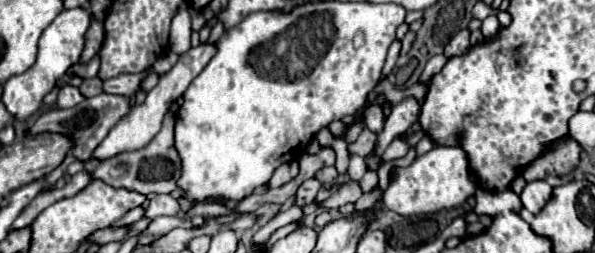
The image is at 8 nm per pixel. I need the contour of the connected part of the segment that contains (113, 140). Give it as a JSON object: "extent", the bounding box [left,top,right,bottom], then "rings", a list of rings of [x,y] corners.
{"extent":[94,43,216,161],"rings":[[[214,43],[198,45],[198,47],[194,47],[194,49],[186,51],[186,53],[182,53],[180,59],[178,59],[178,63],[176,63],[166,75],[162,75],[160,81],[158,81],[158,85],[146,95],[146,101],[144,101],[142,105],[132,107],[132,111],[130,111],[130,113],[108,133],[108,137],[96,147],[94,157],[104,161],[104,159],[110,159],[110,157],[114,157],[114,155],[118,155],[118,153],[122,153],[122,151],[136,151],[136,149],[142,149],[144,145],[148,145],[148,143],[154,139],[154,135],[160,131],[162,119],[164,119],[166,111],[170,109],[170,105],[172,105],[178,97],[184,95],[184,91],[188,89],[188,85],[192,83],[192,79],[198,77],[198,75],[204,71],[204,67],[206,67],[208,61],[214,57],[214,53],[216,53],[216,45],[214,45]]]}

